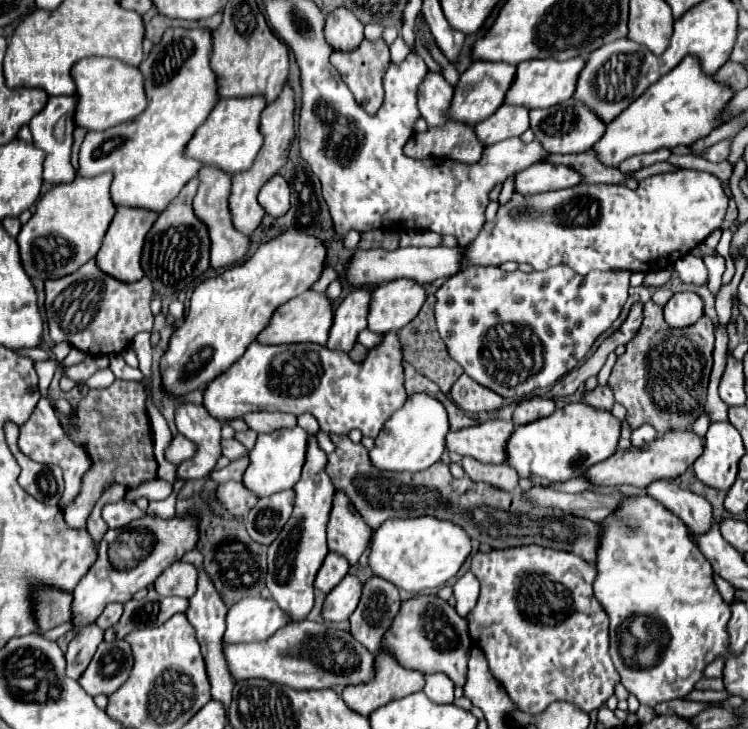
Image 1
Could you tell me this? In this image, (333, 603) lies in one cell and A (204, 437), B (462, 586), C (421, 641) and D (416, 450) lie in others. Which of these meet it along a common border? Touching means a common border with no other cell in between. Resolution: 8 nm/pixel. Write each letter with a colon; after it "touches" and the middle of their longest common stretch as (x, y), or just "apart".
A: apart
B: apart
C: apart
D: apart

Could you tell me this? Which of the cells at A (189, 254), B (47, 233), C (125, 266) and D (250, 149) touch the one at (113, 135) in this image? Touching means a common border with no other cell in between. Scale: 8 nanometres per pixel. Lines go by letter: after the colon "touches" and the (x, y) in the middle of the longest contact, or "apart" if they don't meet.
A: touches (176, 195)
B: touches (109, 186)
C: touches (138, 208)
D: touches (193, 134)

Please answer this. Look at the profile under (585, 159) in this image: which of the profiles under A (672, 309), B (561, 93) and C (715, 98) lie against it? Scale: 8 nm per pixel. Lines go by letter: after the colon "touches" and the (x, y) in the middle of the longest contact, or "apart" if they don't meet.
A: apart
B: apart
C: touches (601, 162)

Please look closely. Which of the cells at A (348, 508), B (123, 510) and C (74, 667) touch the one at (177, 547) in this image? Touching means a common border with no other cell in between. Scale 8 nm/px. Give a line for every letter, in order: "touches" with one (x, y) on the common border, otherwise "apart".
A: apart
B: touches (129, 524)
C: touches (85, 626)

